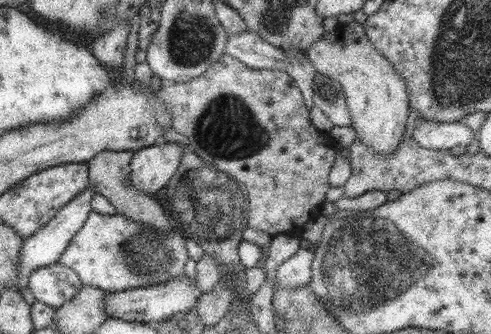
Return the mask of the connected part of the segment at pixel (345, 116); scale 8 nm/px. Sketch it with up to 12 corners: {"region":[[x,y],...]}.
{"region":[[317,73],[315,106],[334,126],[353,119],[340,83]]}

